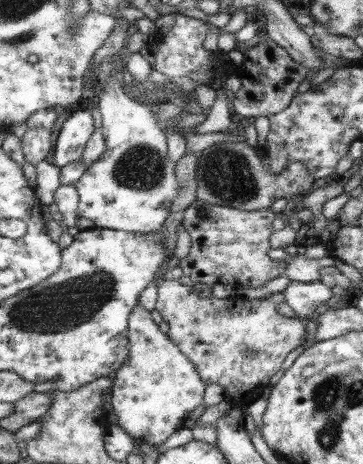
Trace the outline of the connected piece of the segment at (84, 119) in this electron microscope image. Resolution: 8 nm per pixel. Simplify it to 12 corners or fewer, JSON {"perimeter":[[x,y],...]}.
{"perimeter":[[73,109],[54,143],[54,164],[82,158],[96,130],[90,110]]}

